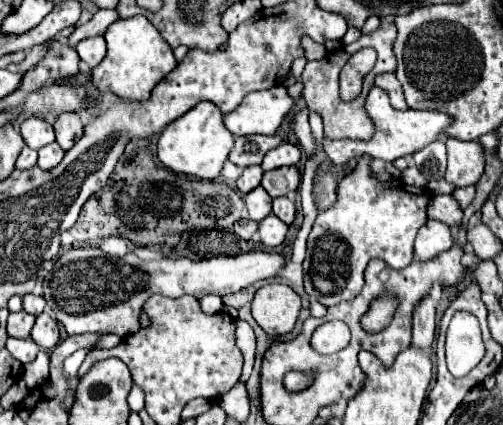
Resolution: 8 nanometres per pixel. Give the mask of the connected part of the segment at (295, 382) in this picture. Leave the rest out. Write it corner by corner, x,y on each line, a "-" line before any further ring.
290,371
284,375
284,387
286,391
290,393
298,393
298,391
304,391
312,385
312,375
310,373
300,373
300,371

